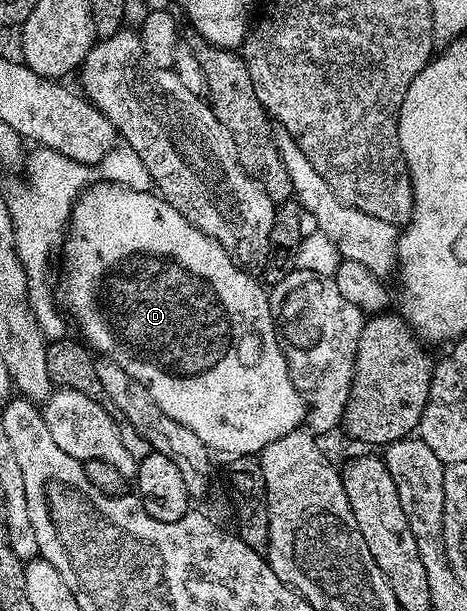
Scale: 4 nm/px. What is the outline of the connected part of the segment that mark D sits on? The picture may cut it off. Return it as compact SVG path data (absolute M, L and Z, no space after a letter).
M116 181L116 183L95 183L88 191L83 191L79 195L79 200L74 200L71 207L71 222L65 231L65 238L61 243L61 255L63 251L63 272L59 275L59 283L57 282L57 298L59 306L64 312L79 326L79 331L82 342L86 344L92 352L98 353L100 356L106 357L114 361L121 369L125 369L125 373L129 373L129 377L133 377L133 381L137 381L143 388L146 389L147 395L153 397L153 401L161 409L161 413L165 413L169 417L173 417L173 421L177 421L181 425L185 425L189 429L193 429L193 433L197 433L197 437L201 437L201 441L212 452L218 453L218 451L224 451L227 455L247 455L243 457L255 457L258 456L265 448L273 441L277 441L281 437L288 435L290 431L296 430L307 418L307 408L309 406L308 400L302 395L297 388L293 385L291 380L291 374L287 368L287 362L283 356L283 350L279 344L279 339L275 335L275 322L271 316L271 301L266 290L262 291L259 288L260 280L254 279L254 274L248 273L246 270L241 269L240 264L236 263L231 258L230 253L226 251L222 245L217 242L216 239L211 239L203 232L200 227L196 227L195 224L190 223L182 213L173 206L172 203L168 203L162 195L158 193L152 193L150 195L147 189L136 189L124 185L122 182Z

